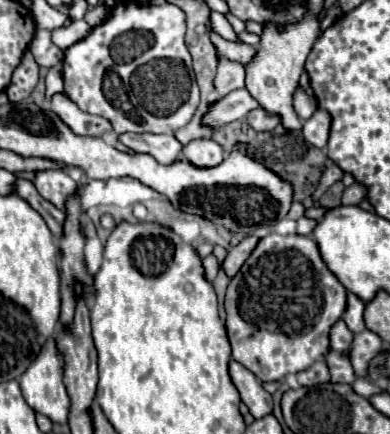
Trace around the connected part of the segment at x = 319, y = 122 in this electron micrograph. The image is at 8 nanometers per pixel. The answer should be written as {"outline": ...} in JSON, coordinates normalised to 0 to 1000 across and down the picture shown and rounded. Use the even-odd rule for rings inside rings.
{"outline":[[[813,251],[803,260],[803,270],[777,283],[782,325],[818,339],[818,343],[833,343],[838,320],[844,320],[844,302],[849,302],[849,265],[833,251]]]}

